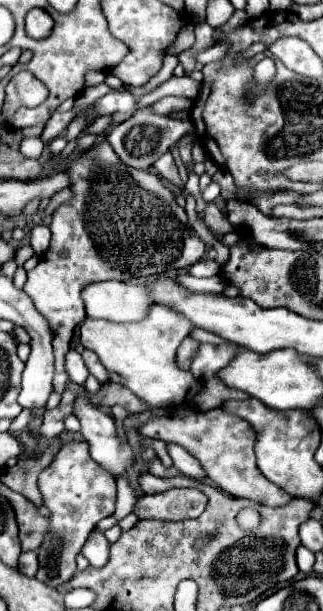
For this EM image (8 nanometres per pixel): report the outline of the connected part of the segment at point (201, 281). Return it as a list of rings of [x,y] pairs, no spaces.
[[[178,274],[176,280],[180,284],[184,284],[184,288],[196,290],[196,292],[212,292],[212,294],[218,294],[220,290],[226,288],[226,284],[224,284],[224,280],[220,280],[220,276],[214,276],[214,278],[194,278],[190,274]]]

